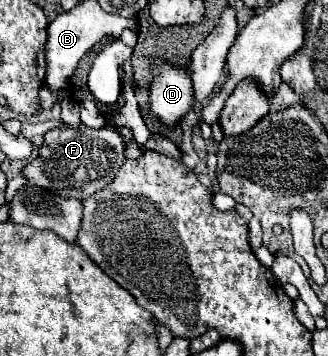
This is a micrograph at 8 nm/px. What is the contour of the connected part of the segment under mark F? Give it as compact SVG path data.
M61 124L45 134L45 142L39 148L39 156L23 168L23 176L29 182L45 190L51 190L59 196L85 200L99 188L105 188L115 178L125 160L123 150L125 142L121 134L109 126L95 130L85 124L81 126Z

